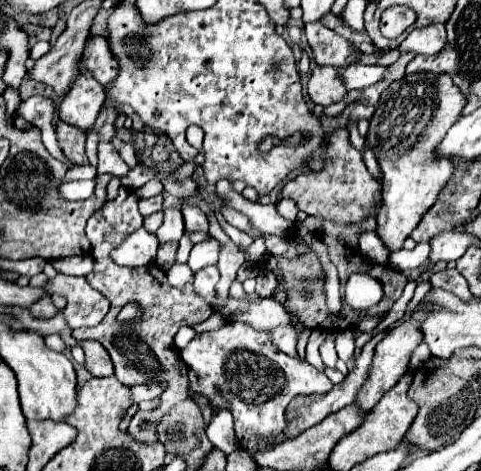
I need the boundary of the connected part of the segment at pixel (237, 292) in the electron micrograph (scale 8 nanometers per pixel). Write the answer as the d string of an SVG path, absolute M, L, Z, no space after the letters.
M238 279L232 281L232 285L230 285L230 295L232 295L234 299L240 299L240 301L254 301L254 299L256 299L256 295L246 295L246 293L244 293L242 283L240 283Z

